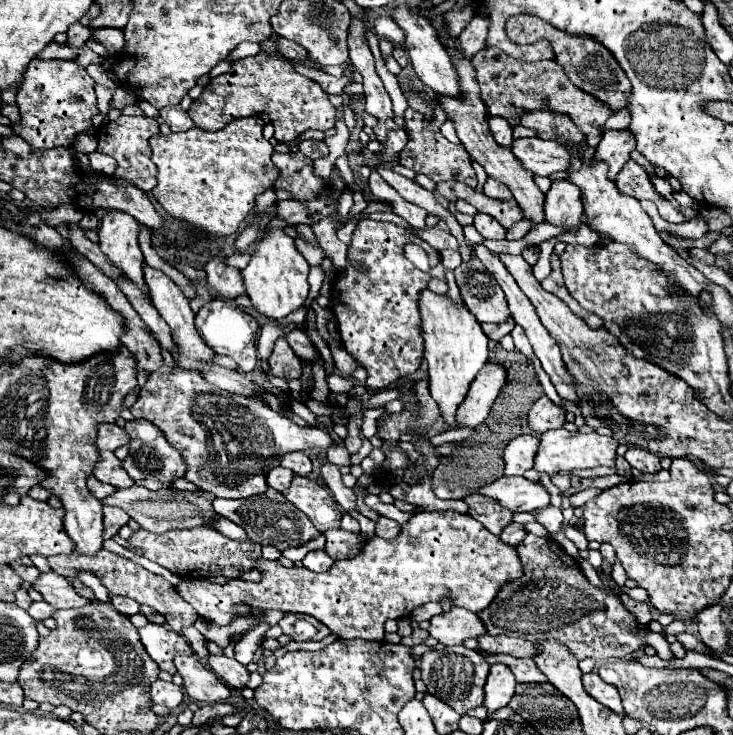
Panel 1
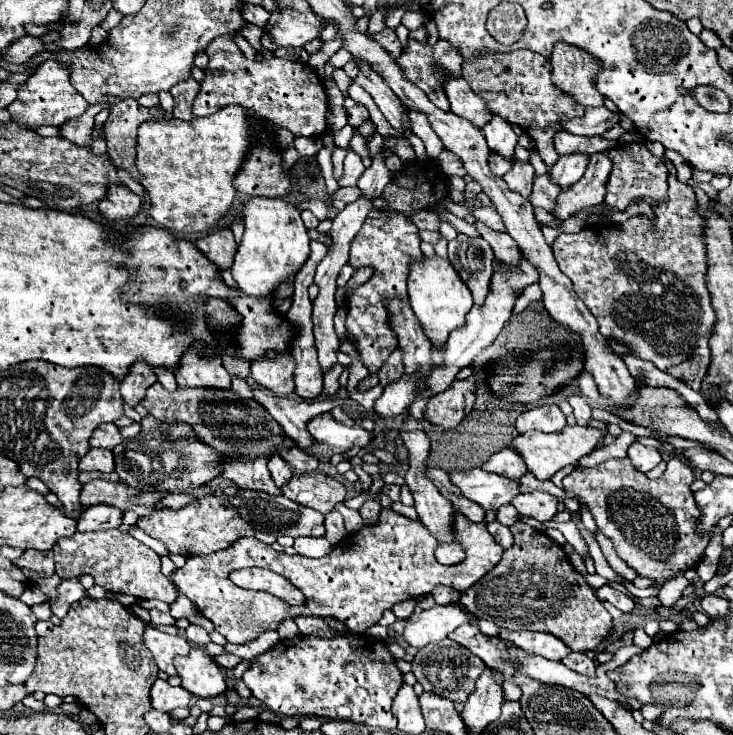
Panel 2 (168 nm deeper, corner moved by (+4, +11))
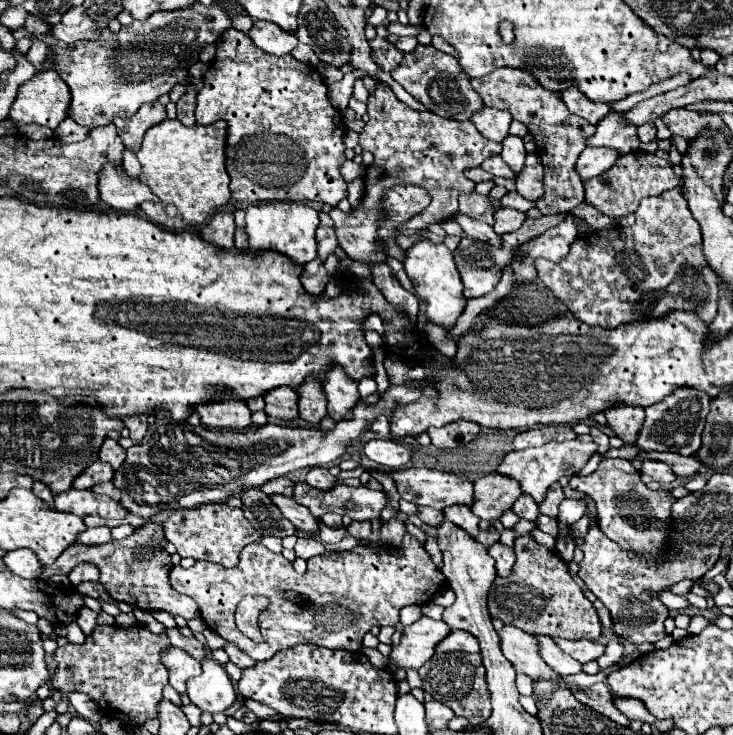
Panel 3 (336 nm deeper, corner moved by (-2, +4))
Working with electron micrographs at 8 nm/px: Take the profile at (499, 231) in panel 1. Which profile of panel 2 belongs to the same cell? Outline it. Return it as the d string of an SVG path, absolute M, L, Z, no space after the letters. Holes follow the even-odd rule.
M470 207L470 213L476 217L476 221L486 223L494 231L504 231L502 219L498 217L498 211L494 207Z

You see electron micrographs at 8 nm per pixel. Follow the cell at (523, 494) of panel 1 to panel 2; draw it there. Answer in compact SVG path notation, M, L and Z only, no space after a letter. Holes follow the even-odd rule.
M468 469L468 471L456 471L450 473L450 481L460 487L464 497L476 501L484 509L498 509L500 505L506 505L514 499L514 495L520 495L520 483L510 481L508 477L498 477L498 473L486 473L484 469Z

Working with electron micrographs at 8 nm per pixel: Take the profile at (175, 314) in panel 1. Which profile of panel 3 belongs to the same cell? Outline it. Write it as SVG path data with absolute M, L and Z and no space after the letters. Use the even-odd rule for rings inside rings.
M228 396L222 402L212 402L212 404L200 404L196 406L196 412L200 414L202 426L208 430L216 428L228 428L228 430L242 430L252 424L250 416L252 412L246 408L242 400L236 400L234 396Z

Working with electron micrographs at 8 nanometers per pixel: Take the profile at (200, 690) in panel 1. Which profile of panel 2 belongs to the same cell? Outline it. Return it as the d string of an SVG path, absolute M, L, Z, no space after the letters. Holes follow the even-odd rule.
M192 647L186 657L176 657L174 665L188 693L208 699L226 691L226 679L220 667L204 649Z

